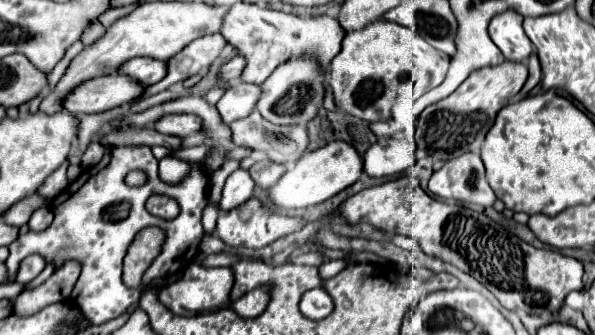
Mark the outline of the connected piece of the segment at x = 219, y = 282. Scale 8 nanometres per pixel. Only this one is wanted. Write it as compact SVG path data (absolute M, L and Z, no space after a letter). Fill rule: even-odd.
M200 264L188 266L186 274L176 280L174 284L164 286L158 292L158 300L176 316L194 316L194 314L208 314L222 306L228 306L228 294L234 284L234 274L230 268L204 268Z

